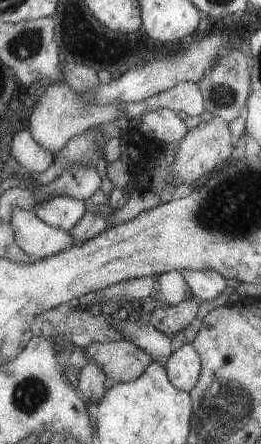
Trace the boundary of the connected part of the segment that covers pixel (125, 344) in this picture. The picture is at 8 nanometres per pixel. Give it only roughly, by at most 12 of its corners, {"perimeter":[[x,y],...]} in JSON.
{"perimeter":[[125,339],[86,345],[116,383],[137,379],[153,361]]}

